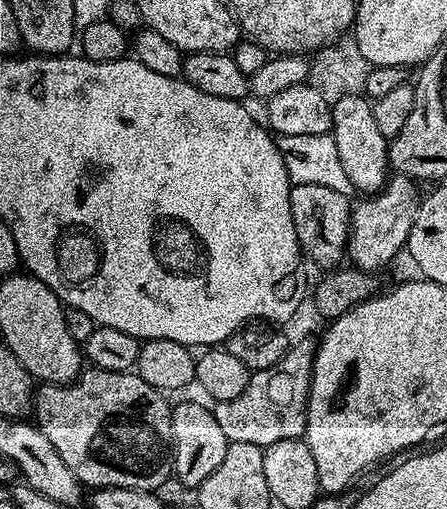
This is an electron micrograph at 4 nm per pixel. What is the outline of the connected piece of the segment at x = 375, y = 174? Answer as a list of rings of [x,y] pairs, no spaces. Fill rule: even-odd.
[[[348,94],[337,98],[331,104],[332,129],[337,142],[337,155],[341,157],[341,166],[349,174],[352,189],[363,191],[363,194],[374,194],[389,179],[389,161],[387,149],[388,137],[377,130],[377,121],[373,119],[372,101],[366,95]]]

